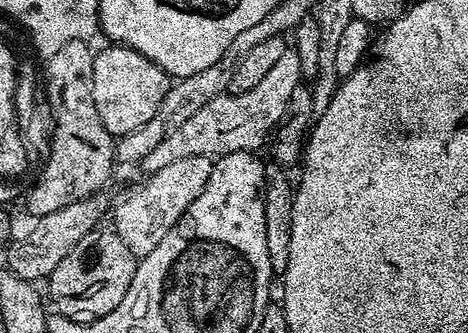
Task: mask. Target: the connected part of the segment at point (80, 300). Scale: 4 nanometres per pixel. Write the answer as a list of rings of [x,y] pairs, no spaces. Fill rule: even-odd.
[[[97,229],[86,233],[86,237],[82,237],[82,241],[78,241],[78,245],[74,245],[74,249],[70,249],[70,253],[62,257],[62,261],[58,261],[58,269],[54,269],[50,277],[50,284],[52,283],[50,303],[51,306],[52,303],[56,306],[55,310],[59,314],[69,317],[99,317],[113,311],[122,301],[122,297],[126,297],[126,289],[130,289],[130,281],[134,281],[138,257],[130,253],[130,249],[126,249],[126,241],[118,237],[115,229],[104,230]]]

